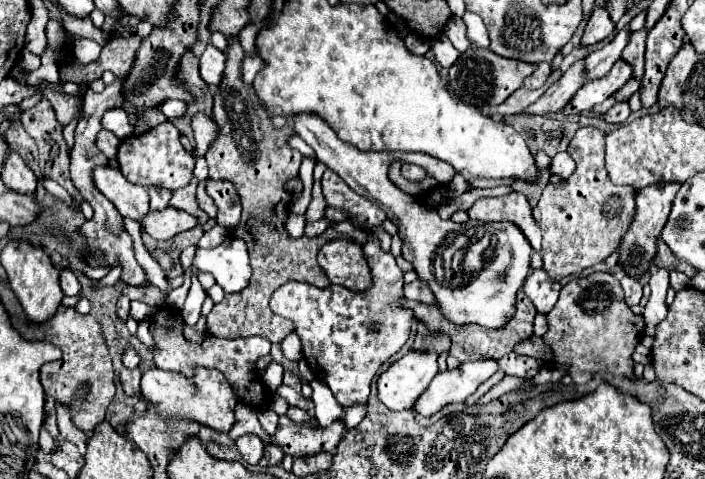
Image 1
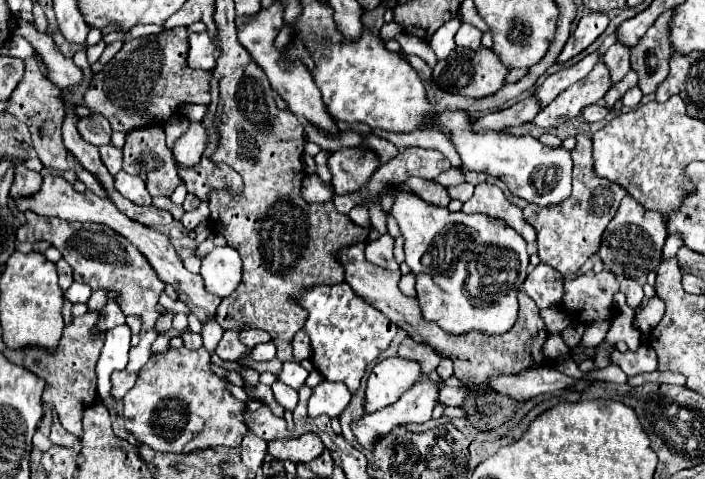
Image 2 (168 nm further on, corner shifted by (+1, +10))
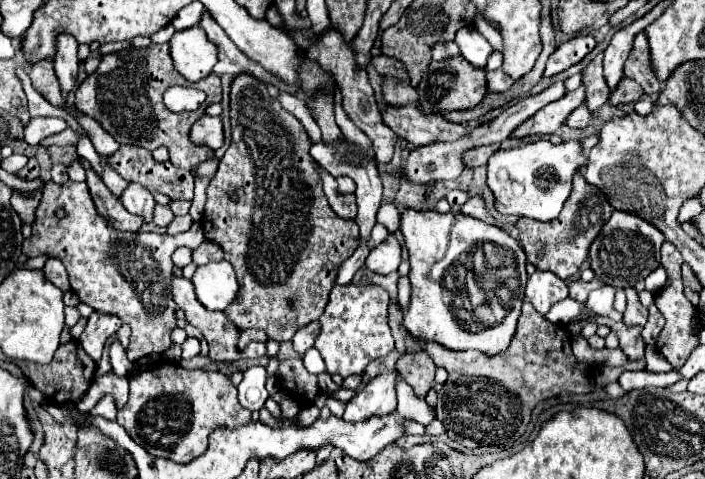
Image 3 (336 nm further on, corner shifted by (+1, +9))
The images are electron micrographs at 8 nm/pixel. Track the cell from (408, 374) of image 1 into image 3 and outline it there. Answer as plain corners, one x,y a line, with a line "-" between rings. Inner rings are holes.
387,370
375,376
361,392
347,402
343,418
347,422
361,422
373,414
391,414
397,408
397,378
395,370

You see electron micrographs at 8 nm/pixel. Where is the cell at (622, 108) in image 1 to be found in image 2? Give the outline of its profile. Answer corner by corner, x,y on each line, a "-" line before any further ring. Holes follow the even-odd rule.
589,105
581,113
583,113
583,119
585,121
593,123
593,121
601,121
607,115
607,109
605,107
599,107
599,105

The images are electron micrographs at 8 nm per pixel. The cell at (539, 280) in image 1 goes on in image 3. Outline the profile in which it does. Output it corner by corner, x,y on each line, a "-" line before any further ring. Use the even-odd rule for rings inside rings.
537,270
529,276
525,286
525,296
533,304
533,308
541,314
547,314
549,308
569,296
567,284
549,270

